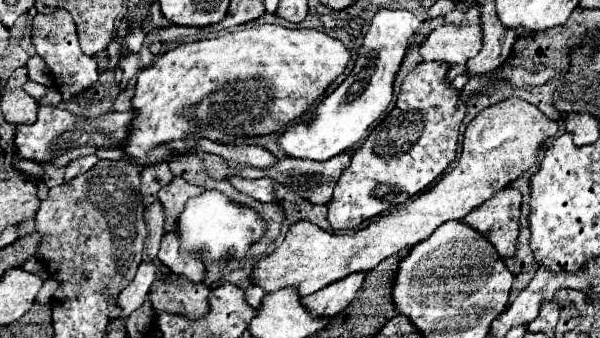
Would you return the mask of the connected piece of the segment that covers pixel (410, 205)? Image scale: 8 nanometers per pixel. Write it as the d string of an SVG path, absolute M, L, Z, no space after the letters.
M510 96L492 104L466 126L462 156L454 170L444 174L434 186L416 198L408 200L404 208L384 214L370 226L346 236L328 234L308 220L300 220L288 228L284 242L272 254L256 262L250 278L266 292L294 288L298 294L308 296L354 272L368 272L384 258L426 240L440 224L462 220L498 190L506 188L536 164L546 140L554 138L556 132L558 120L546 118L534 104L522 98Z

